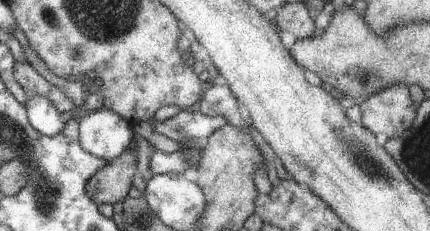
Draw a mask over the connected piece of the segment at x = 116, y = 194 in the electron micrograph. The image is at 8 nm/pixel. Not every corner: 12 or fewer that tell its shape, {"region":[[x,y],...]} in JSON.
{"region":[[136,147],[99,168],[88,196],[123,202],[137,174]]}

